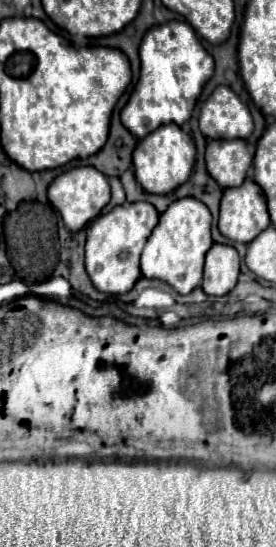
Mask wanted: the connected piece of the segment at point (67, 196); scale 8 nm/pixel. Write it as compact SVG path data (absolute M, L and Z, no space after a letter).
M75 167L75 169L69 169L69 171L61 173L49 185L49 201L61 213L67 231L81 231L89 221L93 221L101 213L101 209L109 203L109 199L111 199L109 181L95 167Z

